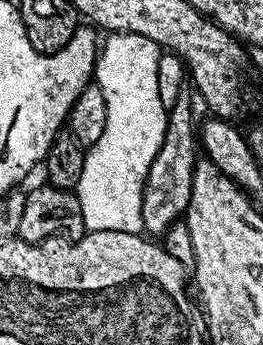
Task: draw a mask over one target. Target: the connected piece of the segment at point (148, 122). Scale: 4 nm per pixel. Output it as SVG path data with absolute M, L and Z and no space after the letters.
M112 32L105 38L108 39L105 42L103 39L98 50L94 82L102 88L102 96L106 96L106 132L102 132L98 144L87 147L82 180L78 180L74 193L82 204L85 231L109 230L138 234L144 230L142 202L148 169L162 147L163 134L167 128L168 111L158 94L158 66L162 48L154 40L137 34Z

